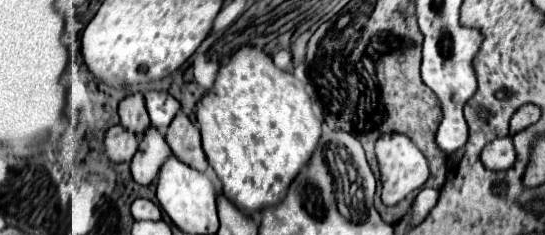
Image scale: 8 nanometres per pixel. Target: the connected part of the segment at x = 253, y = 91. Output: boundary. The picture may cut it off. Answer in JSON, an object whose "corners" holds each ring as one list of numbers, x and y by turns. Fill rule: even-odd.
{"corners":[[251,45,239,47,229,61,219,67,213,87,199,101,197,121,203,139,203,151,209,159,209,165,223,183,225,197,253,217,257,217,263,207,275,205,285,197,285,189,289,189,293,177,297,177,297,173,305,167,309,153,313,153,321,137,321,121,311,109,311,99,303,83,291,73,275,67,269,53]]}

